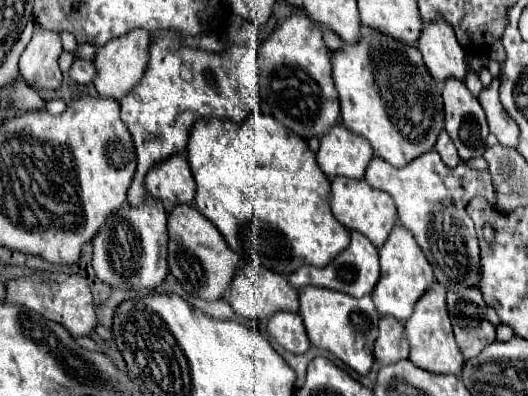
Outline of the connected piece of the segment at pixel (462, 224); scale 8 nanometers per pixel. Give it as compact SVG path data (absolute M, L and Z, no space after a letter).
M430 149L426 155L420 155L414 159L414 163L408 163L408 167L402 169L390 167L390 163L384 159L372 157L370 167L366 169L366 181L376 189L386 191L394 199L402 227L412 231L416 237L416 243L430 261L438 283L448 289L478 283L478 239L466 205L474 195L484 195L490 203L494 203L494 189L488 171L478 171L464 163L452 169L442 161L438 151Z

